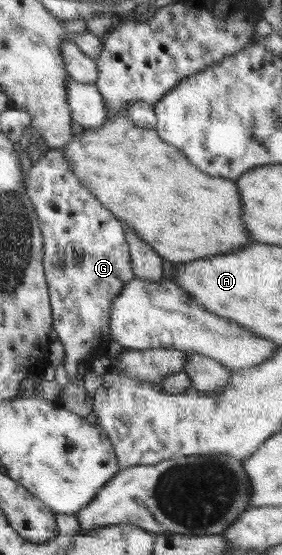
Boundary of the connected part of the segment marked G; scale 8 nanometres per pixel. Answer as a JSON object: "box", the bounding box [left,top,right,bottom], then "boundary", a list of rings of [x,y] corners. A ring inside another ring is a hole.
{"box":[29,149,134,381],"boundary":[[[48,149],[37,163],[33,163],[29,171],[29,195],[33,195],[37,215],[41,215],[41,231],[43,231],[43,265],[45,277],[49,285],[49,297],[53,307],[53,327],[58,339],[64,345],[65,358],[63,367],[67,371],[68,381],[73,381],[79,363],[91,367],[98,357],[106,356],[111,338],[112,303],[123,291],[125,285],[134,277],[130,264],[130,252],[124,226],[108,210],[104,204],[85,187],[77,176],[73,175],[73,167],[64,158],[63,149]]]}

